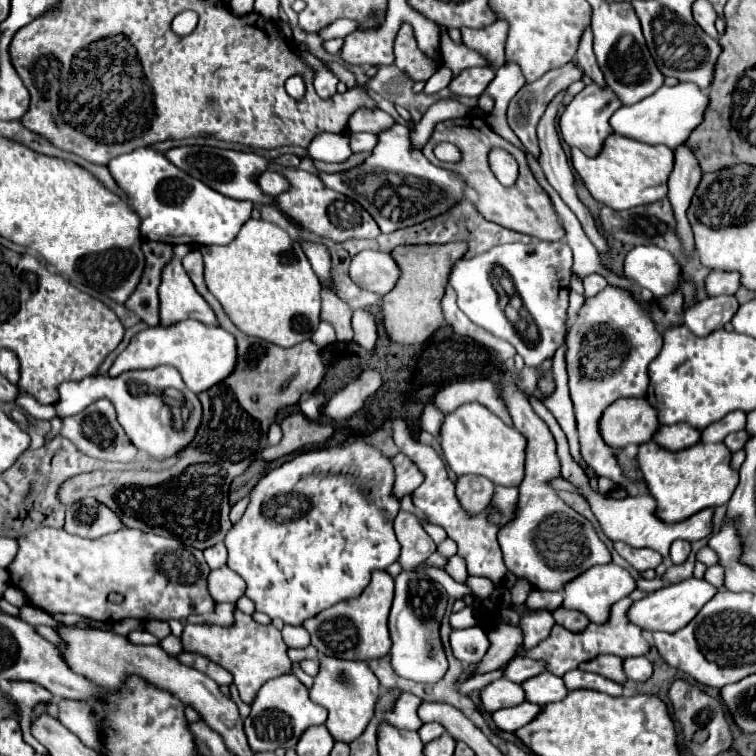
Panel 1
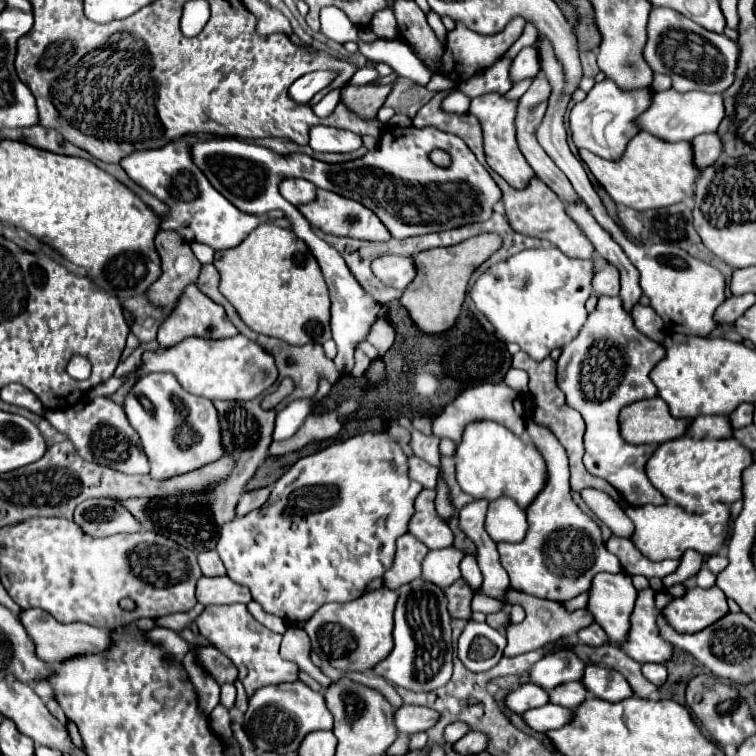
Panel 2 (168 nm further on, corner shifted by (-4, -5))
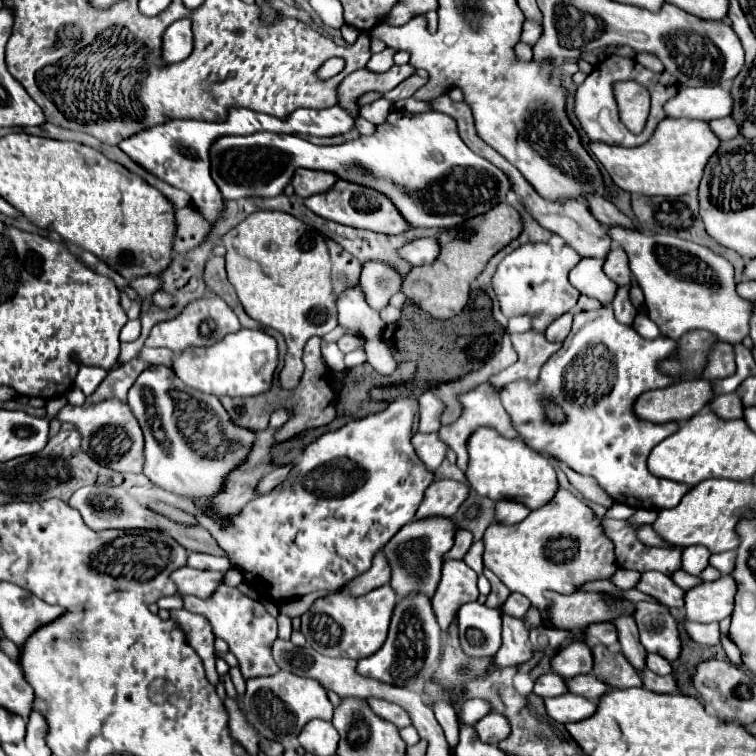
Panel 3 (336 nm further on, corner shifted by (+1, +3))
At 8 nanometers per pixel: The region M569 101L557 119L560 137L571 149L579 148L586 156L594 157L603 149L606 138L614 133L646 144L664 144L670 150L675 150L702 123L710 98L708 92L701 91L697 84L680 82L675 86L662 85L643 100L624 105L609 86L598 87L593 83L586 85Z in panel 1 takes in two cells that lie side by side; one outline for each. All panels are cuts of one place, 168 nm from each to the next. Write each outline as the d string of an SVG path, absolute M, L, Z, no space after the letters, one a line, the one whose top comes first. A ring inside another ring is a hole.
M680 82L675 83L675 86L662 85L643 100L618 108L610 117L610 127L613 127L614 133L629 139L640 140L646 144L664 144L670 150L675 150L702 123L709 103L708 92L701 91L697 84Z
M598 84L586 85L579 94L563 106L557 119L560 137L573 149L579 148L586 156L594 157L601 152L606 138L614 134L610 127L610 117L624 104L609 86L598 87Z

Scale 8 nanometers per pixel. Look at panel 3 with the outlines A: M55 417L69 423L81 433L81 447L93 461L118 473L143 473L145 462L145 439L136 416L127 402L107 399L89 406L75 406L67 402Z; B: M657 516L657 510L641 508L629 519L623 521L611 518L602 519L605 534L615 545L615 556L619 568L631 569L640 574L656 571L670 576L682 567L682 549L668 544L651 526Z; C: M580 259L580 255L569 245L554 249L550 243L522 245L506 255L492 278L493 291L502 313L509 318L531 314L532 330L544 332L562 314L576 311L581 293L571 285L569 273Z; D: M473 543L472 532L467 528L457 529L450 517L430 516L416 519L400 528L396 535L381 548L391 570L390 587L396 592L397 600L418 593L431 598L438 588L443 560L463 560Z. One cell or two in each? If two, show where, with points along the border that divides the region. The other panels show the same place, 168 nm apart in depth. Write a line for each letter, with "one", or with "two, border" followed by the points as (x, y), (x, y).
A: one
B: two, border (650, 524), (643, 525), (636, 532), (638, 538), (650, 546), (673, 547)
C: one
D: two, border (458, 529), (453, 536), (452, 545), (444, 553), (444, 559)

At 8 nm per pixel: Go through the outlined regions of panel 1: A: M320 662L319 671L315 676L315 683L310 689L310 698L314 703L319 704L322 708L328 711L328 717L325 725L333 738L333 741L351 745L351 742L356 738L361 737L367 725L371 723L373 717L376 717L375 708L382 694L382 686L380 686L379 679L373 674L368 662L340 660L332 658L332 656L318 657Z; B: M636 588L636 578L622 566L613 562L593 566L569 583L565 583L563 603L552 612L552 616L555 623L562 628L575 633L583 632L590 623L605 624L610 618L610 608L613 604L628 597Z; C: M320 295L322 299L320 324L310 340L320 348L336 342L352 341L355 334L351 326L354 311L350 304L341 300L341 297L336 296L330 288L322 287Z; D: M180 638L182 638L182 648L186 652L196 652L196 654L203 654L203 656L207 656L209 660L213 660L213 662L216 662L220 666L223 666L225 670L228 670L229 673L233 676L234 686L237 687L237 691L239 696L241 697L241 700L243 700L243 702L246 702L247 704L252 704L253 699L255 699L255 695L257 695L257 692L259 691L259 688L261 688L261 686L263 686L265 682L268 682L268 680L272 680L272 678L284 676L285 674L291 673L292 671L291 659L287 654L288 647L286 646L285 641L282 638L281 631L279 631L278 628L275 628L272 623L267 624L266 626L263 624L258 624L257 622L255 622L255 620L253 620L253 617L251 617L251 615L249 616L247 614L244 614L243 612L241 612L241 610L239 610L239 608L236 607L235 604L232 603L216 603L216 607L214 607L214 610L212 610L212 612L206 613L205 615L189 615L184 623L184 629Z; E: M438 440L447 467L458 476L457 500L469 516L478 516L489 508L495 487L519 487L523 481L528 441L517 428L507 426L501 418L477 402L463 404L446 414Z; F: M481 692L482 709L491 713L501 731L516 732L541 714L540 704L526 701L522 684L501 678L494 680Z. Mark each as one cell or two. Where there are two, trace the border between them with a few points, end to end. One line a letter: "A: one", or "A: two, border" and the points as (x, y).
A: one
B: two, border (561, 607), (581, 611), (590, 622)
C: two, border (320, 319), (324, 319), (332, 325), (337, 341)
D: two, border (235, 606), (232, 610), (232, 622), (228, 625), (185, 622)
E: two, border (458, 477), (463, 474), (476, 474), (486, 477), (495, 486)
F: two, border (525, 701), (509, 707), (501, 707), (491, 713)

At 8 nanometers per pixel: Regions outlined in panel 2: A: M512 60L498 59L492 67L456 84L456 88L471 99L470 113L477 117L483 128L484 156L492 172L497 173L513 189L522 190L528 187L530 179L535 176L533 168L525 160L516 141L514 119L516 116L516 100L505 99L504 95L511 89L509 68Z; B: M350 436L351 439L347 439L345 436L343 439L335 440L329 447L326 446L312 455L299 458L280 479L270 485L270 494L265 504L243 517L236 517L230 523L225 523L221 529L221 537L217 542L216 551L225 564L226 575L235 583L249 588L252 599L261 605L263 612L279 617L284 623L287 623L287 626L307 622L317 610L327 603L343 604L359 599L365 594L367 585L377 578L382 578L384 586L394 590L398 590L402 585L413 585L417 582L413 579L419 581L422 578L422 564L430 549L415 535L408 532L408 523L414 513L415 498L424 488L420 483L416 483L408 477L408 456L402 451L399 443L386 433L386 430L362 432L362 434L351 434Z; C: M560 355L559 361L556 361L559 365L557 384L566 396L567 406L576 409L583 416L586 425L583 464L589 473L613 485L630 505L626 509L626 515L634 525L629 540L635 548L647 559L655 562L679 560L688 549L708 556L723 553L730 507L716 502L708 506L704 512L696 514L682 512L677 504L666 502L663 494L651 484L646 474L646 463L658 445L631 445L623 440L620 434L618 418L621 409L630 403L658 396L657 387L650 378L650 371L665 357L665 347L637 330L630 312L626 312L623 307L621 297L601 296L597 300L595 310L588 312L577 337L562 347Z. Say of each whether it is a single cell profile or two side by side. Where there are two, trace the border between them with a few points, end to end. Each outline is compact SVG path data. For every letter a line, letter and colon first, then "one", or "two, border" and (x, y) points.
A: two, border (503, 96), (497, 93), (488, 93), (471, 99)
B: two, border (407, 532), (405, 531), (395, 541), (396, 549), (392, 564), (382, 574), (382, 577)
C: two, border (665, 501), (663, 504), (647, 503), (630, 506)

